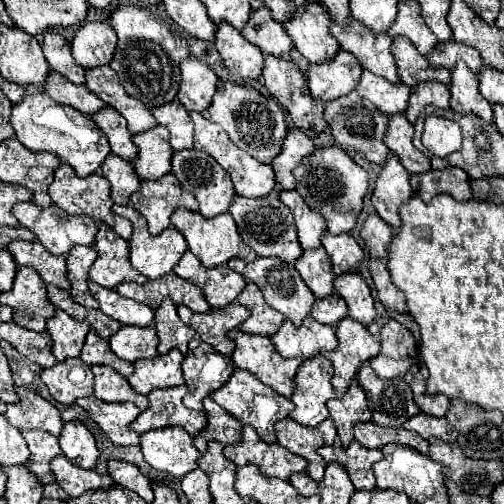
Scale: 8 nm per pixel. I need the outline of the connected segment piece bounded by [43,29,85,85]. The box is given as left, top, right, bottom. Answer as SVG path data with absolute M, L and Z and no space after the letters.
M47 29L43 33L43 53L53 71L61 73L71 83L77 83L77 85L83 83L85 69L75 63L69 49L69 41L55 29Z

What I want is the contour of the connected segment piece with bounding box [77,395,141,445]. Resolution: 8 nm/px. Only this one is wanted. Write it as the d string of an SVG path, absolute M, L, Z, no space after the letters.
M91 395L77 399L77 405L89 413L115 445L139 445L139 435L133 433L131 423L141 411L133 403L103 403Z

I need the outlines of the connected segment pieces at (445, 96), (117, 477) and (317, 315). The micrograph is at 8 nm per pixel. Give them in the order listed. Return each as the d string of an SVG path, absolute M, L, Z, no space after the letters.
M423 81L421 85L417 85L417 89L411 91L409 97L409 107L405 111L407 119L413 123L419 115L421 109L425 109L427 105L433 105L435 109L449 109L449 87L437 81Z
M109 459L107 461L107 475L121 487L137 493L143 501L151 503L153 501L153 491L149 485L149 479L137 469L137 465L125 463L125 461L117 461L117 459Z
M331 293L325 299L317 299L311 307L311 317L319 323L325 325L335 325L337 321L341 321L341 317L347 317L347 305L345 301L337 295Z

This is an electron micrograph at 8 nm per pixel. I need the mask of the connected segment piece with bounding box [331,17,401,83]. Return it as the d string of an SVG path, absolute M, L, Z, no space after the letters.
M349 17L345 27L339 27L337 23L331 23L331 33L339 41L341 49L353 53L361 67L391 81L401 83L397 77L397 67L391 55L391 37L387 33L373 33L367 25L361 21Z

